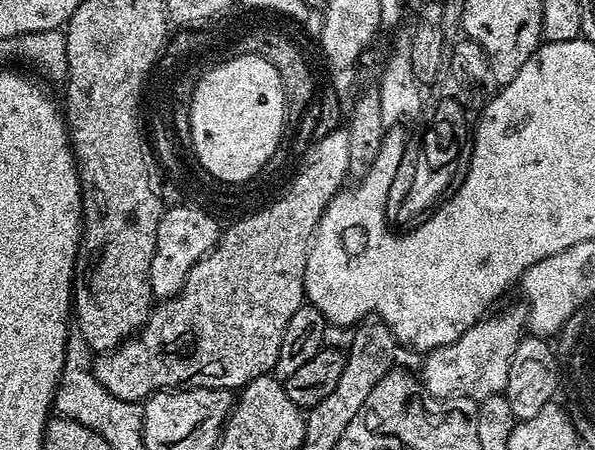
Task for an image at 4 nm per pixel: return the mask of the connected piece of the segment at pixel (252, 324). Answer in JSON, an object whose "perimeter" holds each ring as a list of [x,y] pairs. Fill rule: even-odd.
{"perimeter":[[[335,127],[308,146],[307,170],[296,184],[288,184],[289,196],[275,205],[274,211],[259,213],[243,225],[235,225],[227,233],[227,241],[219,245],[219,253],[197,263],[189,271],[183,289],[178,295],[160,300],[152,308],[146,325],[135,336],[109,353],[96,356],[93,372],[101,386],[118,399],[144,402],[152,393],[171,391],[186,386],[211,365],[210,388],[238,391],[253,379],[268,376],[277,363],[277,350],[281,348],[281,335],[289,327],[289,319],[305,304],[303,280],[307,252],[319,225],[325,207],[344,188],[349,174],[349,135],[346,128]]]}

